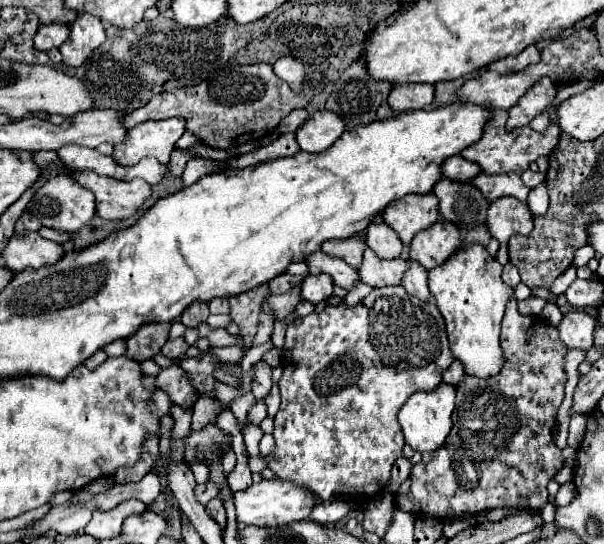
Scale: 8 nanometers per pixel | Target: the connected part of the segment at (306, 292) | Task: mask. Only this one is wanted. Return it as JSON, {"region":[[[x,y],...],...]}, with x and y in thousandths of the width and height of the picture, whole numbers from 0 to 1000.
{"region":[[[541,504],[508,507],[498,522],[498,544],[515,559],[528,559],[541,551],[548,540],[551,540],[551,515]]]}

